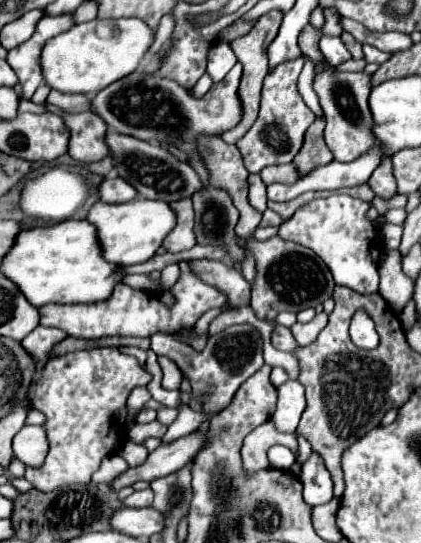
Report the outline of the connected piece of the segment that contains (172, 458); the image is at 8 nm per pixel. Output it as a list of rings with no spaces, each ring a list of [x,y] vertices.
[[[191,433],[169,445],[161,443],[153,453],[149,453],[149,459],[143,465],[129,467],[125,473],[117,475],[111,481],[111,489],[121,491],[123,487],[129,487],[137,481],[153,481],[153,479],[165,477],[169,473],[175,473],[203,449],[205,439],[207,439],[207,435]]]

